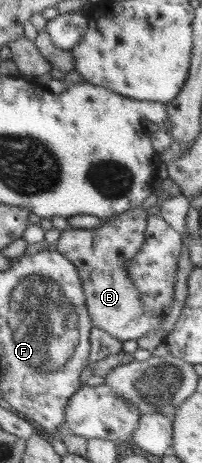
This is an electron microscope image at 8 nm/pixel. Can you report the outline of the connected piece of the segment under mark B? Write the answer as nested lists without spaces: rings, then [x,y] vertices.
[[[141,206],[129,209],[105,220],[95,229],[68,227],[56,243],[57,251],[75,265],[82,279],[92,325],[122,342],[137,341],[144,335],[158,331],[166,316],[165,313],[152,313],[146,309],[139,290],[128,278],[127,265],[145,245],[148,210]]]

